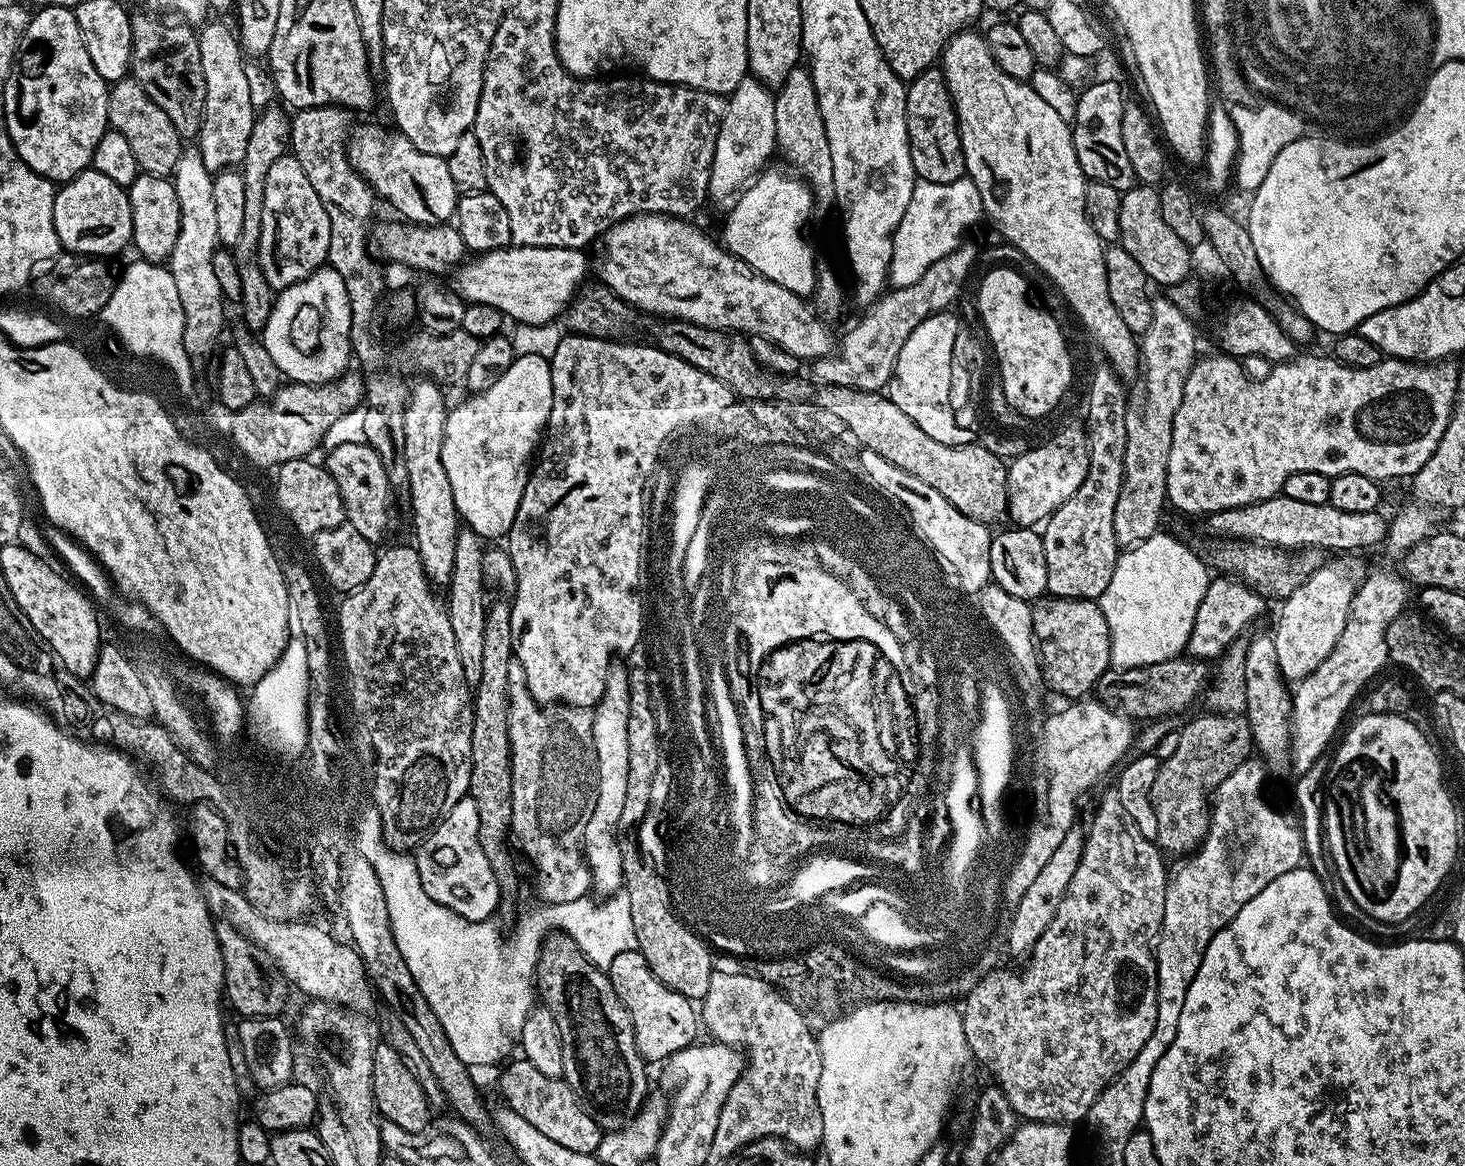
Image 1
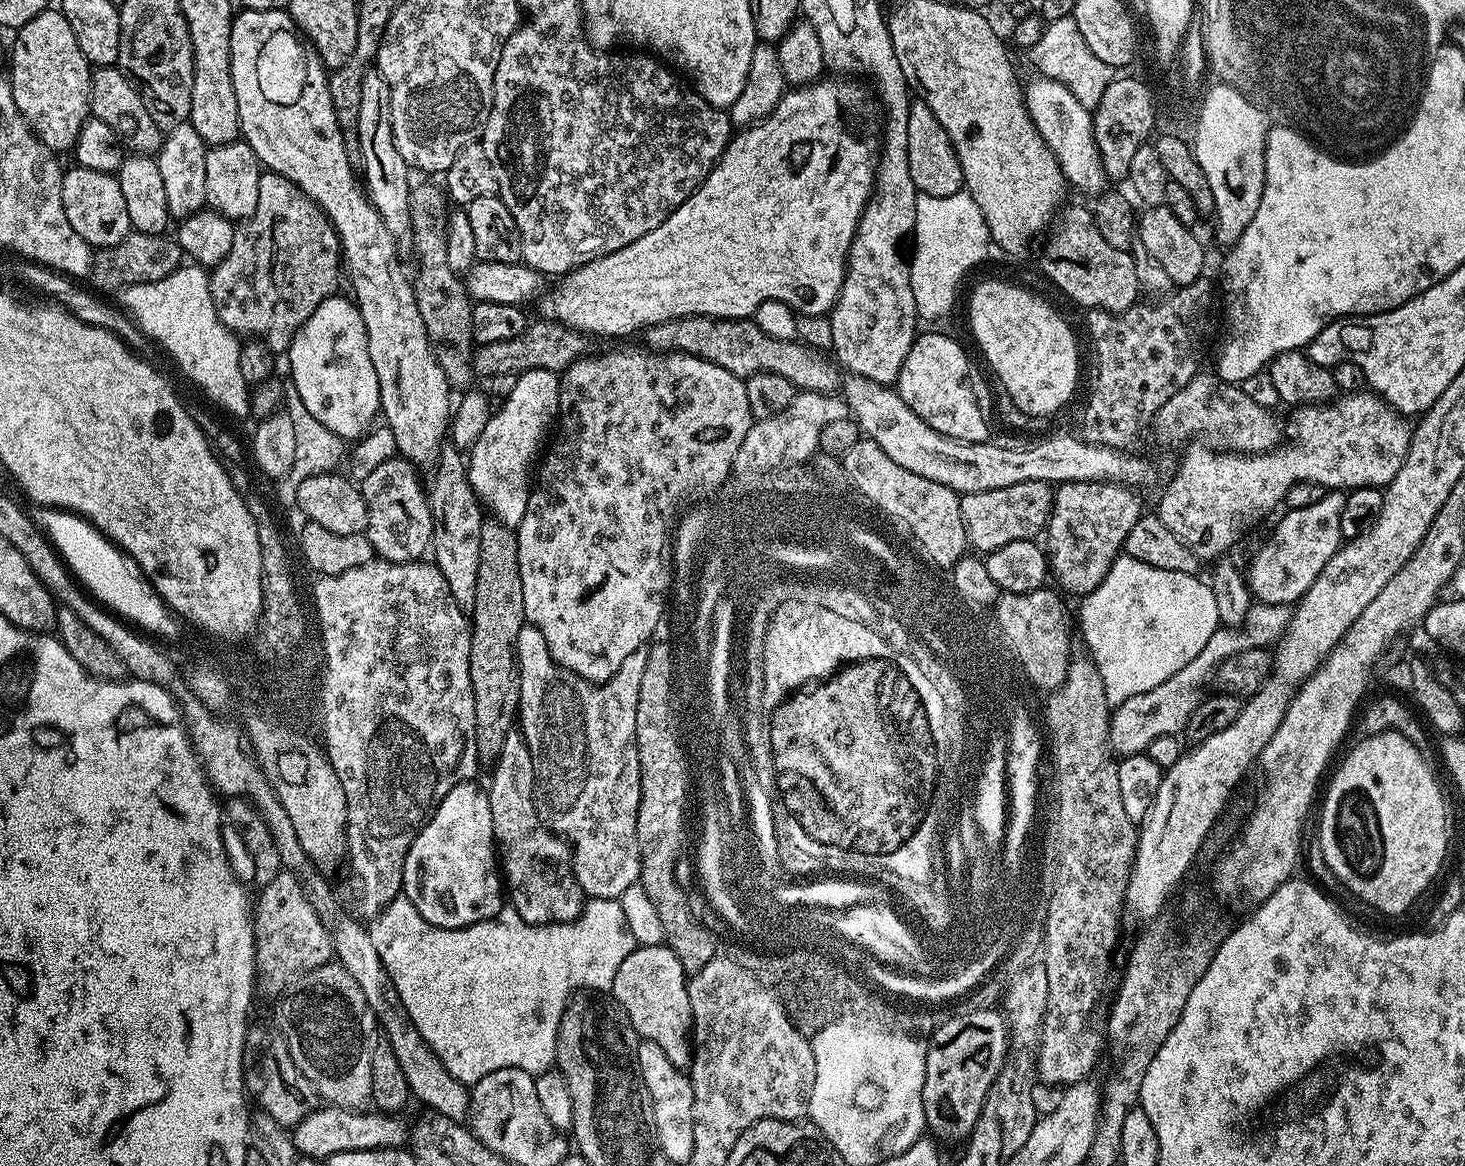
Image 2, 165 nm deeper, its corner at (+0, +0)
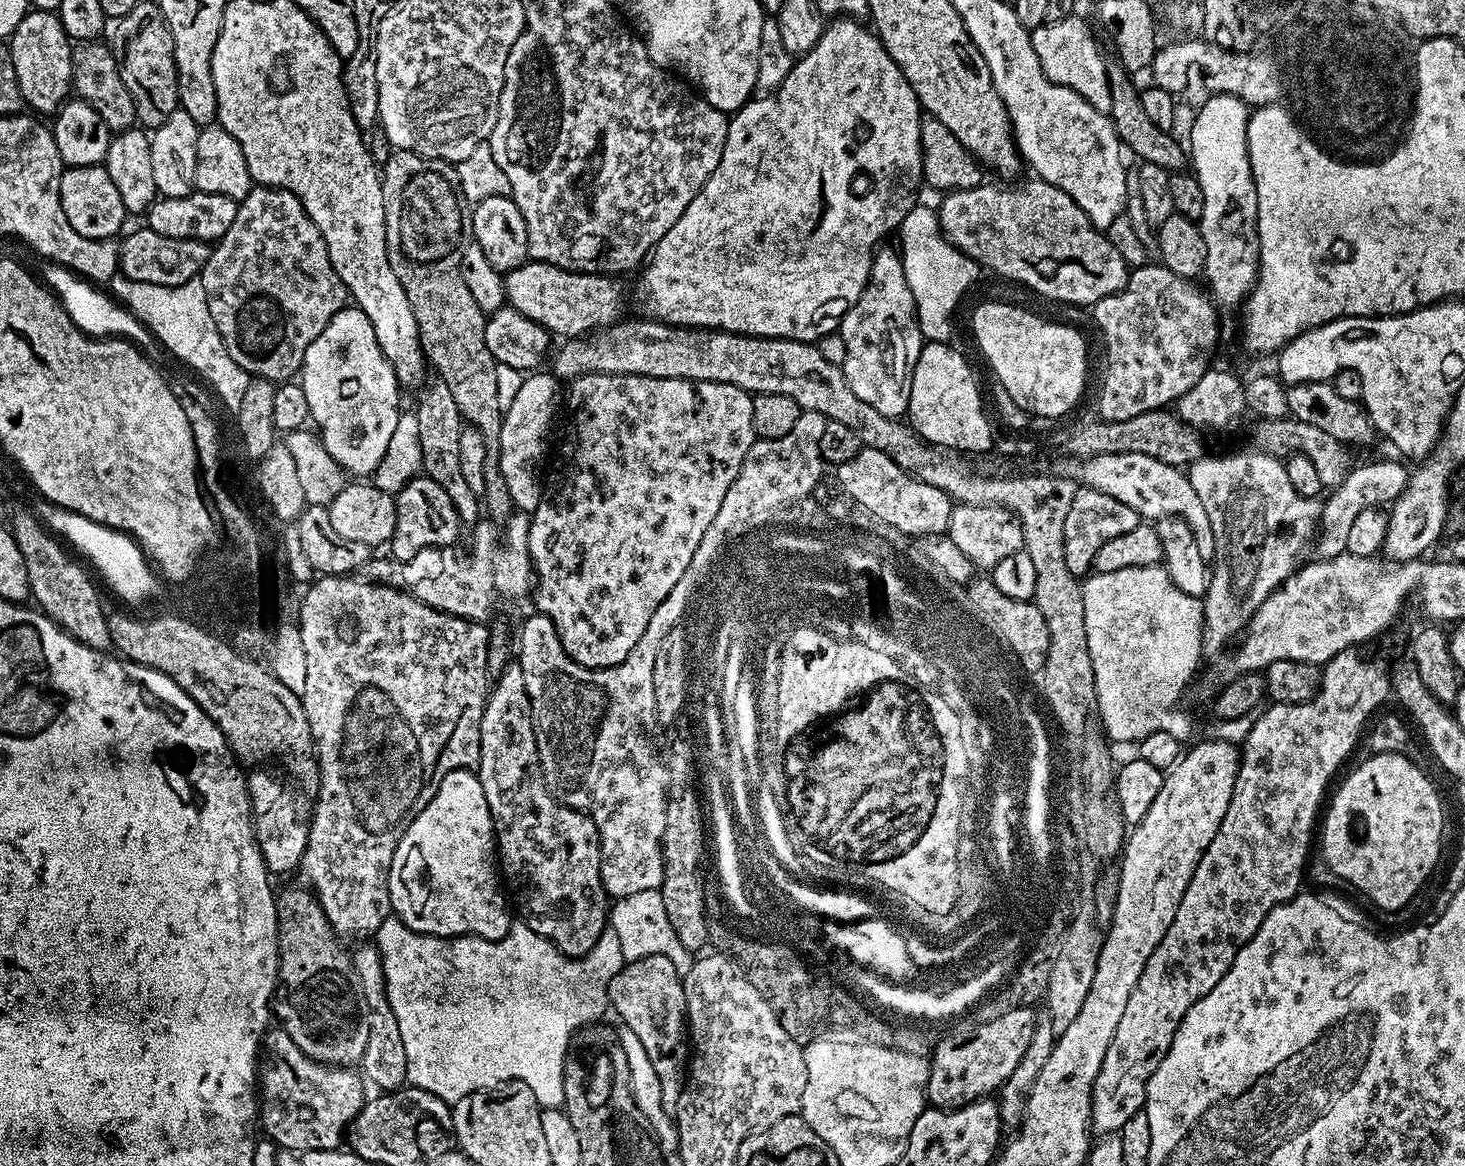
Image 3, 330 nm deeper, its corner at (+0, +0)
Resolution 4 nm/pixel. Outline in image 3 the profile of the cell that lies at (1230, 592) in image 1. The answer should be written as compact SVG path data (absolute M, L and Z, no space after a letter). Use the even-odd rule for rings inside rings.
M1378 460L1364 464L1358 468L1353 467L1344 483L1336 489L1333 489L1327 496L1328 500L1324 500L1321 505L1320 519L1318 521L1319 527L1324 527L1320 532L1320 541L1316 544L1316 556L1321 560L1333 560L1336 556L1343 556L1347 553L1348 547L1346 541L1348 532L1352 527L1352 523L1358 518L1362 510L1366 508L1373 508L1379 506L1386 506L1391 504L1402 494L1402 490L1408 484L1408 477L1410 475L1409 469L1404 468L1400 463L1394 460Z

